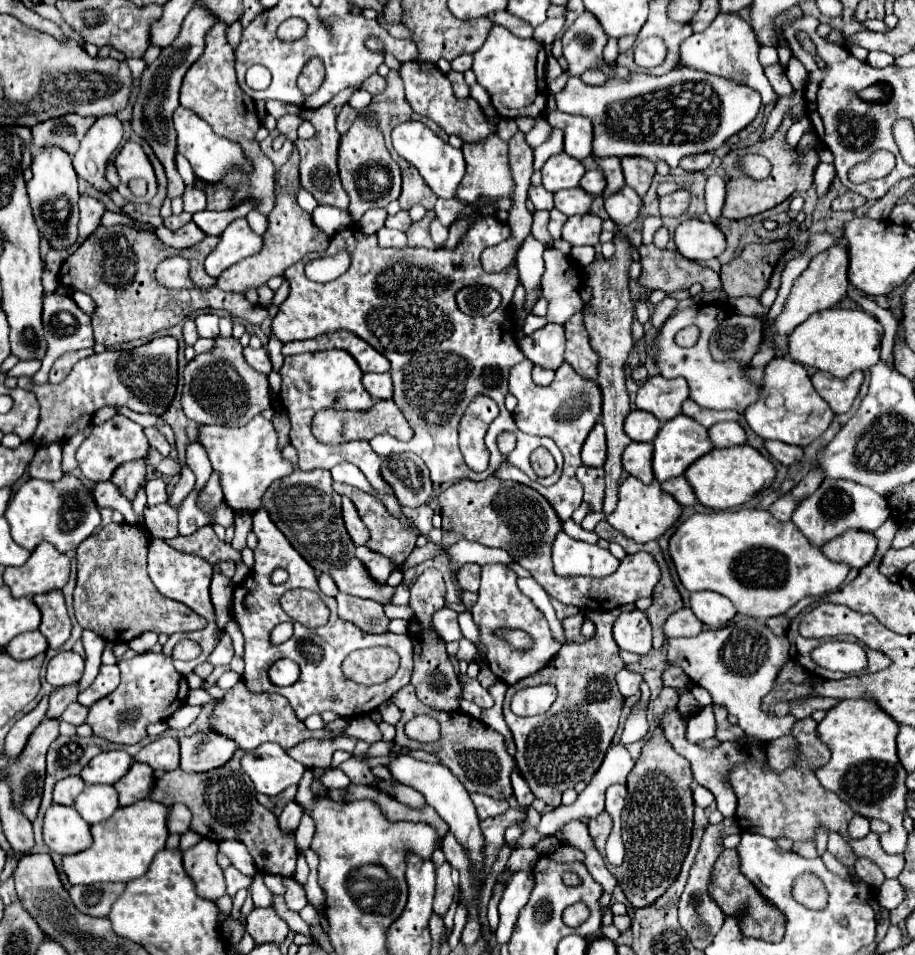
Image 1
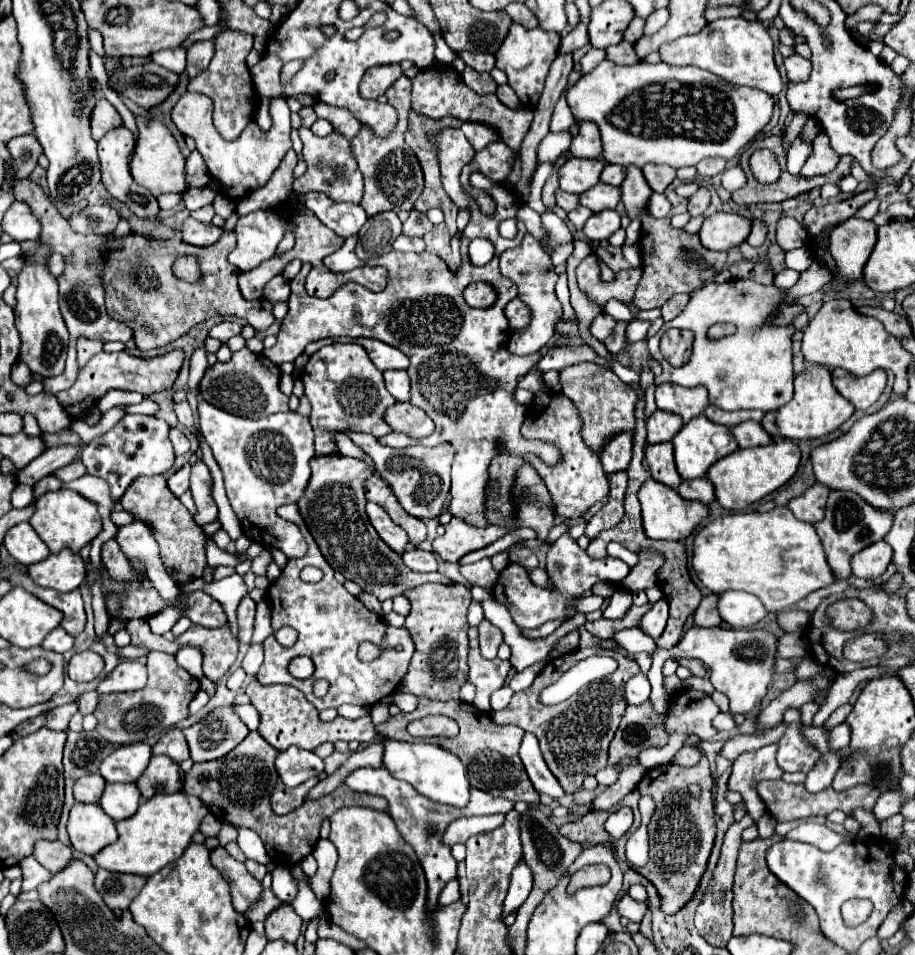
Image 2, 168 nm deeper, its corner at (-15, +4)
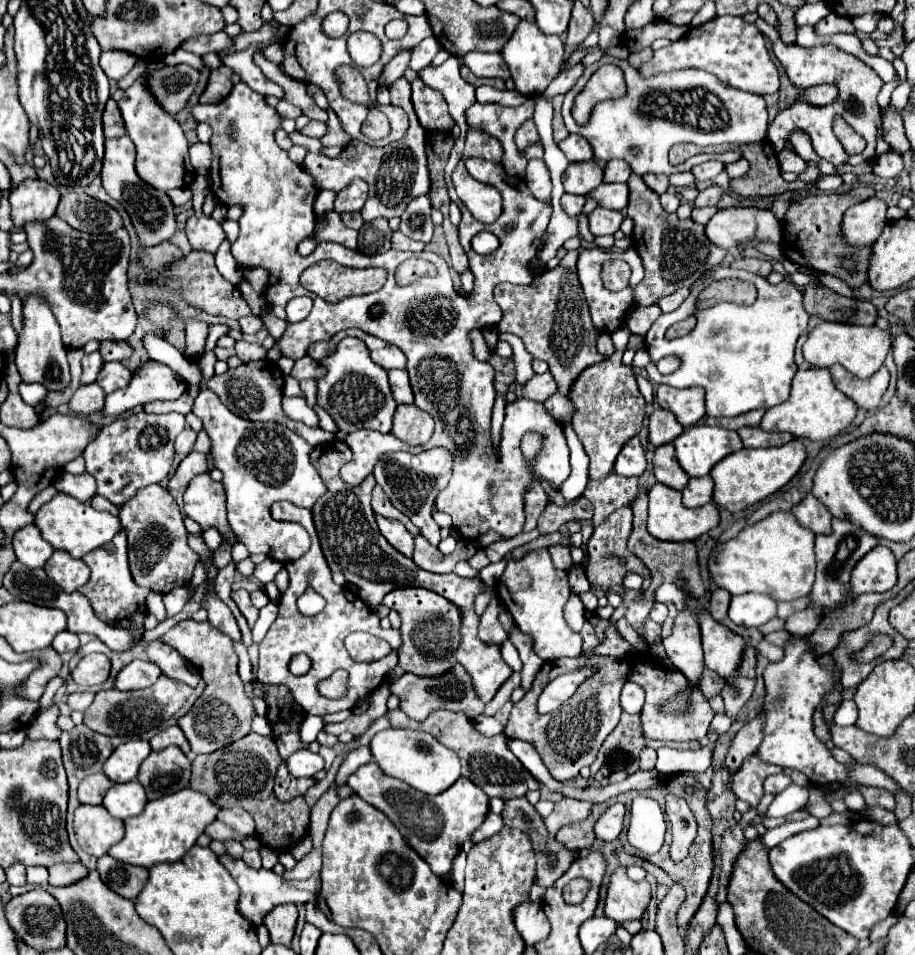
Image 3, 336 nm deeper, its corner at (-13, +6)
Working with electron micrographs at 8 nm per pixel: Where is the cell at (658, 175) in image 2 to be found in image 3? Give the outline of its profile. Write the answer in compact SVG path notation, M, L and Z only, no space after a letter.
M643 174L643 180L657 194L667 192L667 188L669 188L669 178L665 174Z

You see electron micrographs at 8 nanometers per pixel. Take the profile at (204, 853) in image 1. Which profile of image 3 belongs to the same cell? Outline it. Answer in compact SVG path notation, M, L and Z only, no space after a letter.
M221 854L219 860L229 870L229 874L233 876L233 880L241 888L241 898L239 898L239 906L237 906L239 912L245 918L249 918L249 922L253 922L255 926L261 926L263 916L267 912L271 912L275 906L285 904L285 902L293 902L293 904L297 904L297 902L311 902L311 900L317 898L317 894L321 890L321 876L319 876L319 872L313 874L311 878L307 878L307 880L287 880L287 882L283 882L281 876L277 876L275 872L265 870L265 868L253 870L253 868L245 866L243 860L235 860L229 854Z

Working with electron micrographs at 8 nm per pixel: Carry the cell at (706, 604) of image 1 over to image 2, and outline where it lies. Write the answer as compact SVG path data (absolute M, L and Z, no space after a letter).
M723 592L719 594L719 614L733 628L749 628L767 616L767 610L757 596L747 592Z

